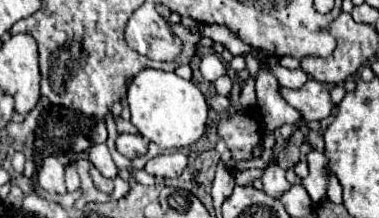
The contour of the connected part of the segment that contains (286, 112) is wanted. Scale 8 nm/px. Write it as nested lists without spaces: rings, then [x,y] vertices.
[[[261,67],[257,75],[257,107],[265,127],[271,131],[283,123],[297,125],[301,119],[301,113],[281,97],[279,81],[267,67]]]

